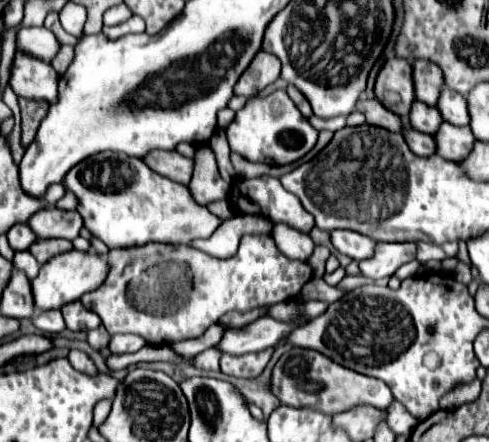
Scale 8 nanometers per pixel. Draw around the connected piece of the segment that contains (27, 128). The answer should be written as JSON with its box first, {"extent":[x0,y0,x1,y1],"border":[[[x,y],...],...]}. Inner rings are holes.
{"extent":[18,99,48,147],"border":[[[18,99],[20,109],[22,109],[22,145],[28,147],[38,131],[40,121],[44,119],[48,111],[48,103],[44,101],[28,101],[28,99]]]}

